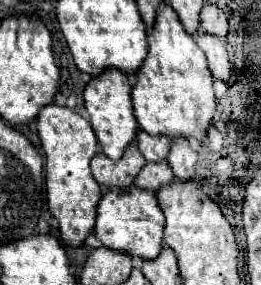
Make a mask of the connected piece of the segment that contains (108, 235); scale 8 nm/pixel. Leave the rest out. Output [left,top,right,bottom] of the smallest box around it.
[95,186,165,260]

